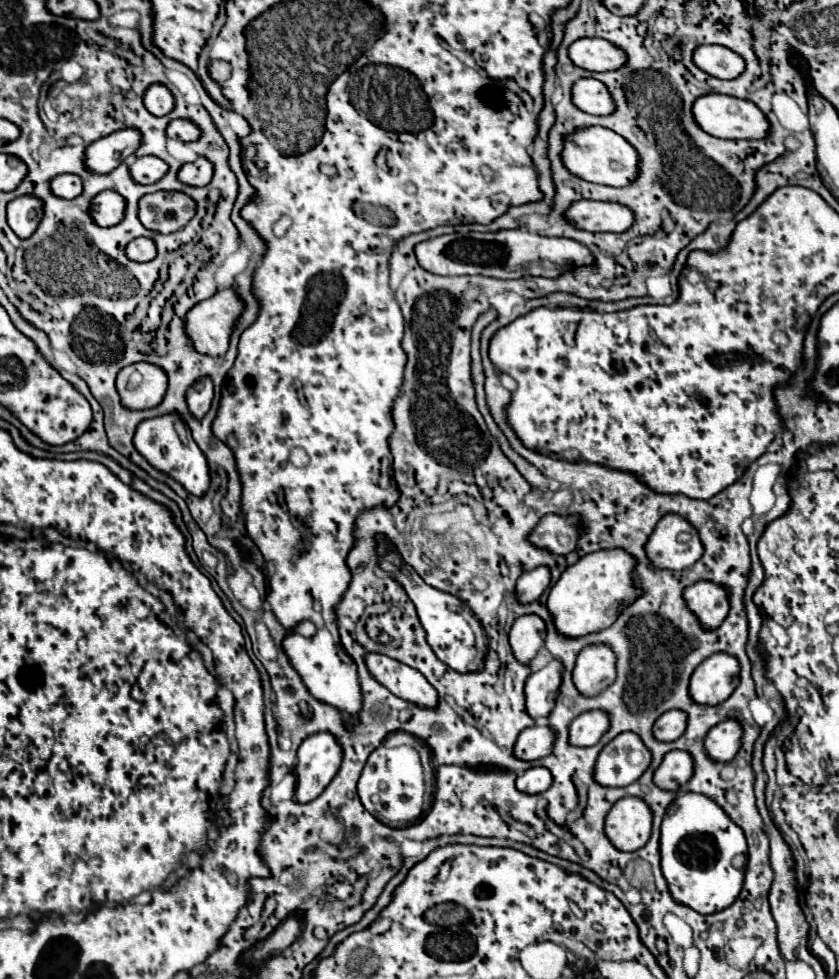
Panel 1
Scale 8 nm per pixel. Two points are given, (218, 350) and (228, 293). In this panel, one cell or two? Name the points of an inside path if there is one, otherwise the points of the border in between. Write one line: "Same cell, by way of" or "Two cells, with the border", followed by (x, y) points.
Same cell, by way of (219, 332)

